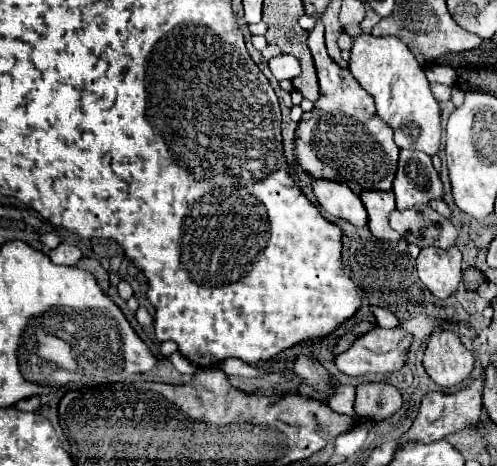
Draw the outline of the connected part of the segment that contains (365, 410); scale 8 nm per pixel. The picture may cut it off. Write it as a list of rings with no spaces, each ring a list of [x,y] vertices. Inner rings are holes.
[[[386,382],[362,384],[356,388],[354,412],[364,422],[382,422],[402,408],[400,392]]]

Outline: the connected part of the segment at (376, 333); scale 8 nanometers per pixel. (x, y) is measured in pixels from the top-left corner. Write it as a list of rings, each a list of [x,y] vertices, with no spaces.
[[[374,328],[368,334],[360,336],[354,346],[346,354],[336,356],[336,366],[340,372],[348,376],[362,376],[362,374],[396,374],[400,372],[406,362],[408,362],[408,352],[412,346],[412,334],[400,328],[394,330],[384,330],[384,328]]]

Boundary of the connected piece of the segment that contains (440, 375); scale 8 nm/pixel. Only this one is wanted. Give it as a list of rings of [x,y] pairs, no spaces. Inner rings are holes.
[[[452,330],[434,332],[424,350],[424,368],[442,388],[462,384],[474,370],[474,356]]]

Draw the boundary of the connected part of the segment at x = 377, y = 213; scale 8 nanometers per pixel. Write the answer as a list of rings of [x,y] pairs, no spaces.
[[[366,190],[360,194],[366,210],[368,210],[368,228],[376,238],[386,240],[400,240],[400,234],[396,234],[388,224],[388,214],[394,210],[394,194],[392,192],[370,192]]]

